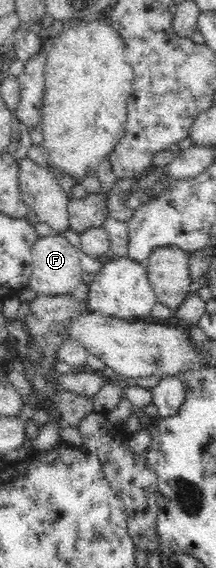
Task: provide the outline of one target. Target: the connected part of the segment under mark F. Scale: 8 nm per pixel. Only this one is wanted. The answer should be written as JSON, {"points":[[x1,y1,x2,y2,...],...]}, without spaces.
{"points":[[62,234,39,237,32,246,32,272,26,284,37,295,68,294,82,282,83,268,79,260,81,250,73,247]]}

